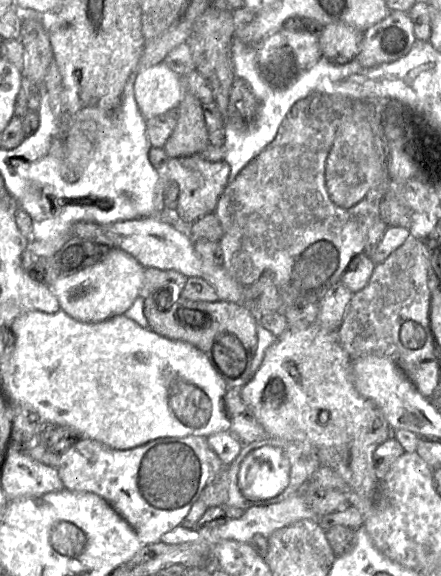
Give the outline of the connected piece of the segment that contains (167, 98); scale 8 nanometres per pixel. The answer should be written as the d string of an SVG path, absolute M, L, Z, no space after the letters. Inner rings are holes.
M164 62L137 69L134 95L144 118L150 119L168 111L176 111L183 97L182 76Z

